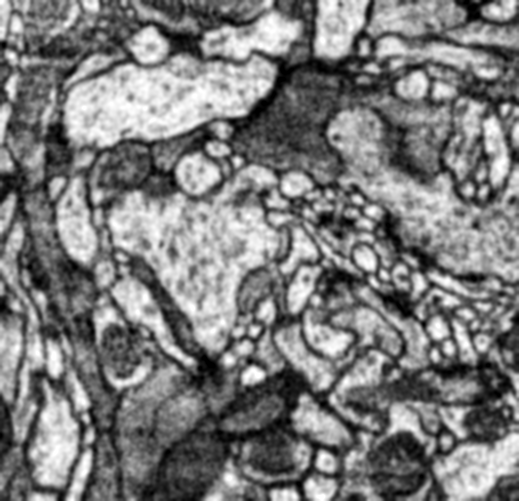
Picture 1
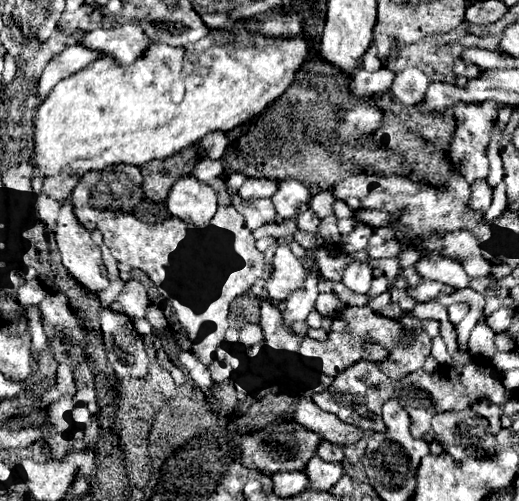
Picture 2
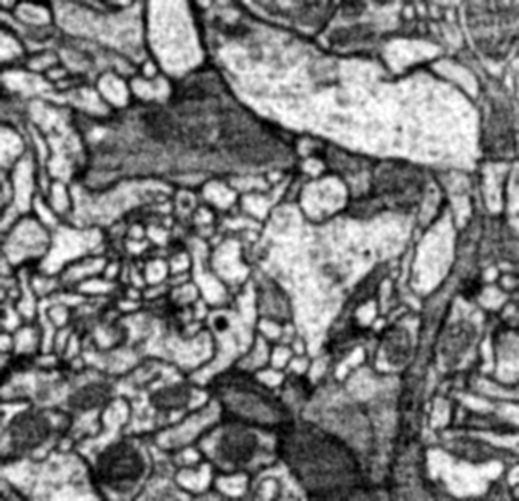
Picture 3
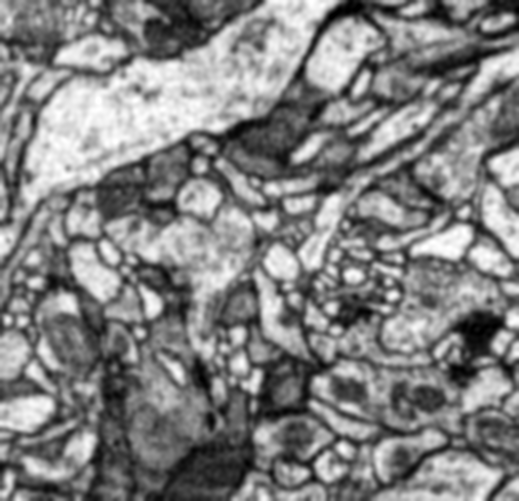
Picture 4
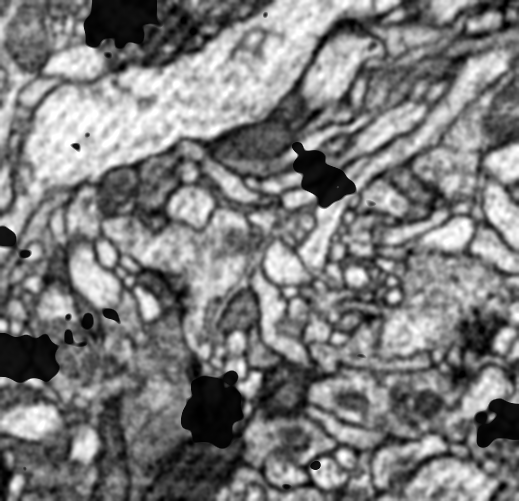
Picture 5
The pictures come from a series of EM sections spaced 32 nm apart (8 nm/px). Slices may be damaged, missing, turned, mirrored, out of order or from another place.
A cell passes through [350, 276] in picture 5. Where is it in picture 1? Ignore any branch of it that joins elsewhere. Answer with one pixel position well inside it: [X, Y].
[365, 258]

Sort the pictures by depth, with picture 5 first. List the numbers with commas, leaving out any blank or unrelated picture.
5, 4, 3, 2, 1

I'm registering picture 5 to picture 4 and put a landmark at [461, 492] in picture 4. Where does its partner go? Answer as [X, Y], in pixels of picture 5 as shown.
[460, 499]

